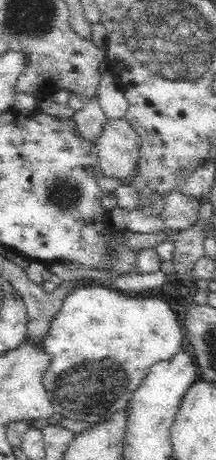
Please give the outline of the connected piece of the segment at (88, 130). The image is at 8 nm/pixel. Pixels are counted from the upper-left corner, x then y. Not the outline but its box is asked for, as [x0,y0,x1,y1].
[72,94,108,143]

